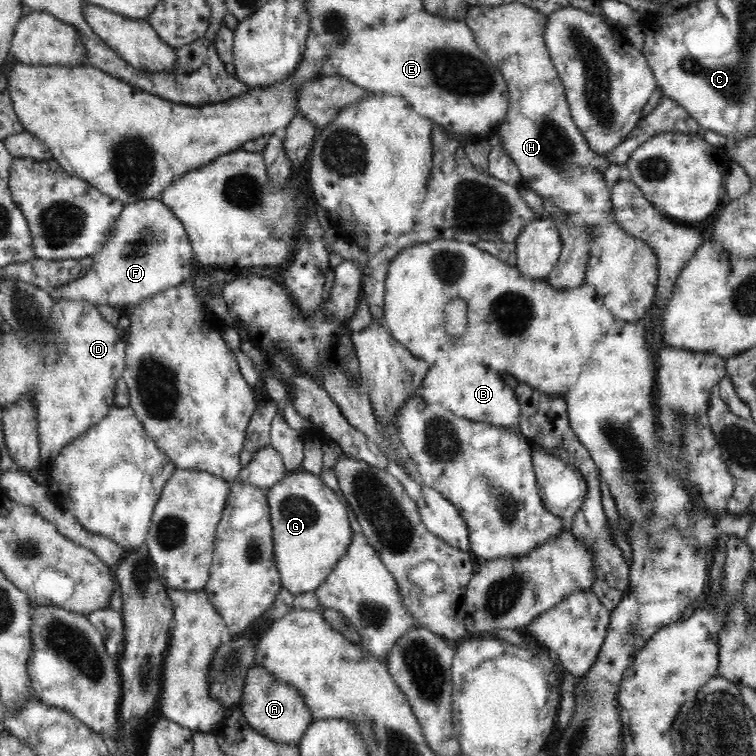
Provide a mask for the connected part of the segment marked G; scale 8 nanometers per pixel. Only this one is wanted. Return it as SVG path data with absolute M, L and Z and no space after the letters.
M302 470L288 472L267 492L273 528L273 556L281 585L293 595L315 591L352 542L354 533L346 506L319 475Z

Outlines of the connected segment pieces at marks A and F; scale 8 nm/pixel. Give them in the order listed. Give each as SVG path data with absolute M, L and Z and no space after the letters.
M256 664L248 670L242 698L237 706L253 729L276 742L286 744L298 745L314 719L304 697L292 685L276 680L268 669Z
M160 197L144 199L123 206L113 235L93 256L92 266L81 277L48 291L54 303L85 300L97 307L109 304L125 308L130 316L138 303L188 281L194 270L192 258L194 251L182 221Z

